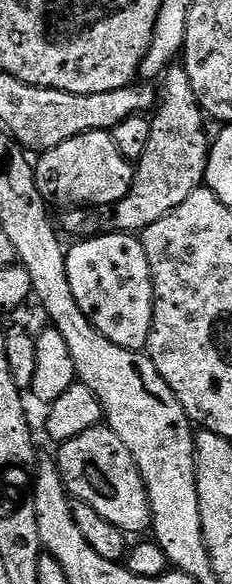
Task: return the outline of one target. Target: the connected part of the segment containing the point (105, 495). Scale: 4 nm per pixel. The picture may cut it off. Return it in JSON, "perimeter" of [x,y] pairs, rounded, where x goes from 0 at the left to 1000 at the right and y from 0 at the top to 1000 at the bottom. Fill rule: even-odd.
{"perimeter":[[[414,731],[267,757],[246,772],[246,805],[263,808],[280,836],[328,856],[375,861],[375,868],[409,868],[431,885],[547,916],[608,913],[621,906],[629,911],[647,904],[625,829],[582,800],[582,786],[565,786],[565,772],[513,759],[513,745],[461,731]]]}

